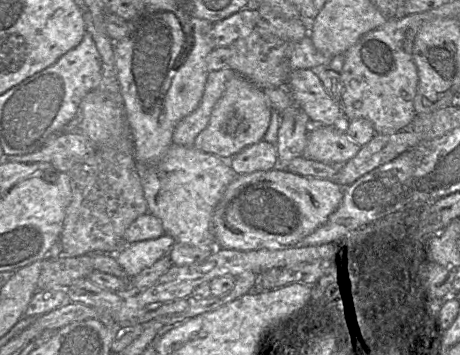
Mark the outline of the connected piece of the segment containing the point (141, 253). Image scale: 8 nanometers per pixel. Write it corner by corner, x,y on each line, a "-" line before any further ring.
163,235
157,239
127,244
115,255
116,262
128,278
132,278
168,254
174,243
171,236

